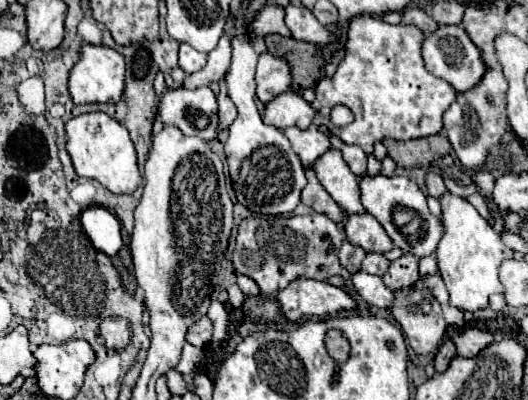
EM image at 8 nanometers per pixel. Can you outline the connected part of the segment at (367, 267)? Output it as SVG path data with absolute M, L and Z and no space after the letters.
M367 254L367 258L363 260L361 270L367 274L375 274L375 276L383 276L389 268L389 260L383 254Z

